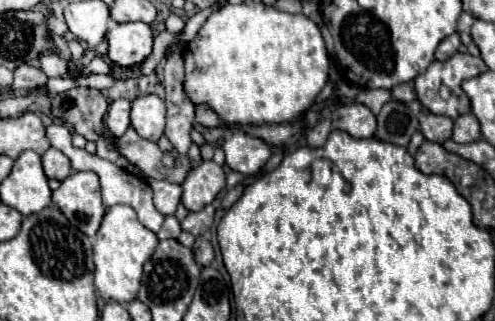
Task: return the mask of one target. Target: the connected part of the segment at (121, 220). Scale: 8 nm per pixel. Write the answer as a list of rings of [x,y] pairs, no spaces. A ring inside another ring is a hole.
[[[113,205],[107,209],[103,223],[97,231],[93,245],[93,261],[95,261],[95,287],[105,301],[127,303],[137,297],[143,263],[151,257],[157,247],[157,237],[153,231],[143,227],[137,219],[137,213],[129,205]]]

